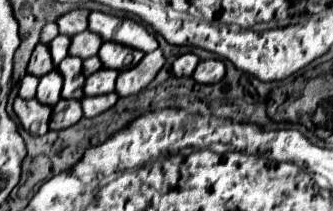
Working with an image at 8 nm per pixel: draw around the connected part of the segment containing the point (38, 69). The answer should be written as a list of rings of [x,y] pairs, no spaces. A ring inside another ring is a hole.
[[[37,45],[33,55],[31,55],[31,61],[29,61],[29,67],[27,67],[27,73],[29,75],[35,75],[35,77],[43,77],[47,71],[53,71],[55,65],[51,61],[51,55],[49,55],[49,47],[47,45]]]

